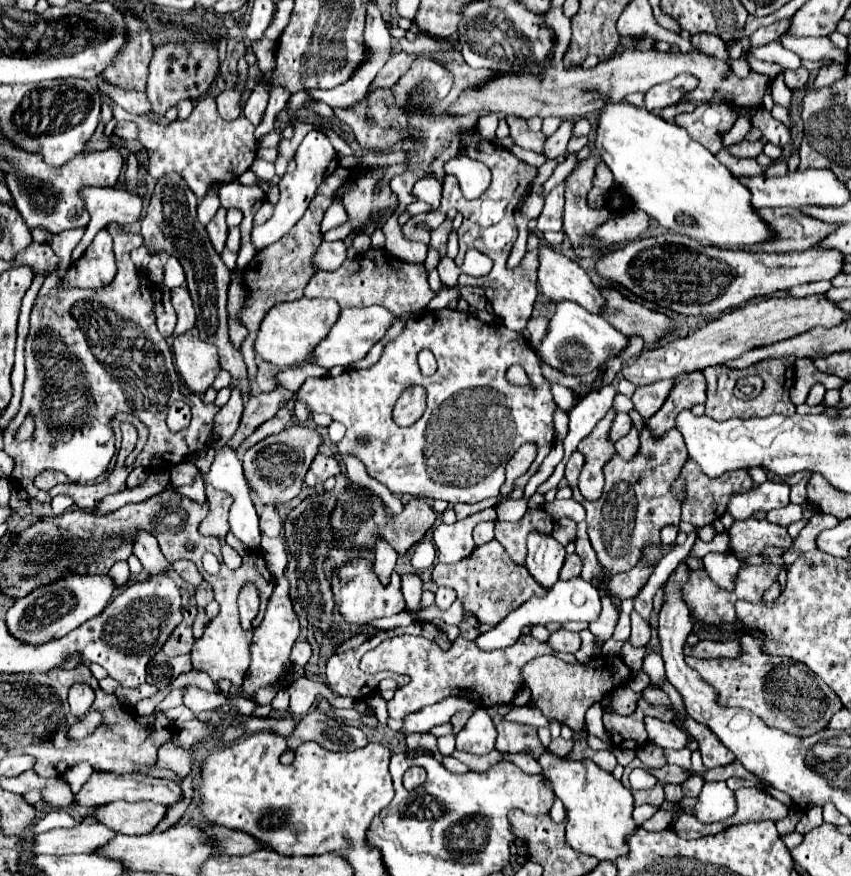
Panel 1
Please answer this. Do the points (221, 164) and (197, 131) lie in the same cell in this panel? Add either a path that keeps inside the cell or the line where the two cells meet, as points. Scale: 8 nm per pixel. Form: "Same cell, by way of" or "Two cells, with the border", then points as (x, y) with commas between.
Same cell, by way of (213, 169)

